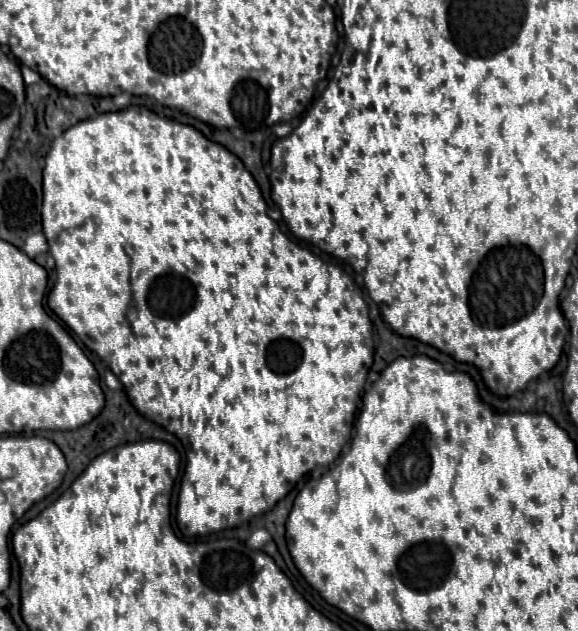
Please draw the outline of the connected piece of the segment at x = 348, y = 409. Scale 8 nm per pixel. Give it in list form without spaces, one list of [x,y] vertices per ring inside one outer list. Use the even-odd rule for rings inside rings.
[[[130,106],[78,122],[52,142],[46,156],[42,228],[58,272],[48,296],[48,306],[112,368],[126,386],[134,408],[176,434],[188,450],[176,514],[178,528],[186,538],[236,528],[248,522],[252,516],[274,508],[304,474],[316,466],[332,464],[350,438],[356,400],[374,358],[368,304],[364,296],[360,298],[360,288],[354,278],[340,266],[324,262],[310,248],[292,242],[266,212],[268,206],[262,192],[238,156],[222,144],[204,138],[194,126],[160,118],[144,106]]]

